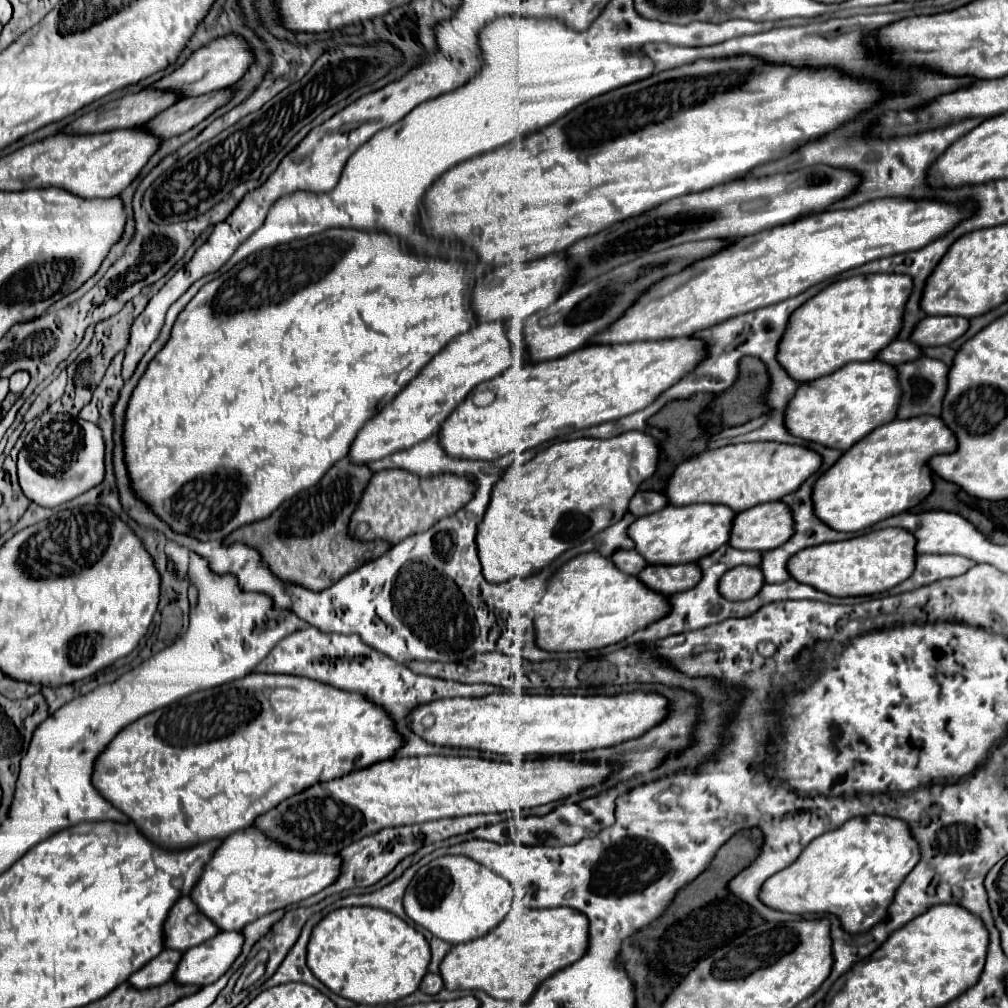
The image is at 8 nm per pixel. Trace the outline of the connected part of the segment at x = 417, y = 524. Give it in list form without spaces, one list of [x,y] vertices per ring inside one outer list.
[[[407,470],[375,472],[359,508],[351,516],[351,536],[359,540],[385,538],[391,544],[397,544],[411,534],[429,530],[441,518],[461,510],[475,496],[475,490],[477,486],[469,476],[435,474],[429,478],[419,478]]]

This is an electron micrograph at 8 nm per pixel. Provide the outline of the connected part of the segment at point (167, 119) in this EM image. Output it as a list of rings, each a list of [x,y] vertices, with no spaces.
[[[221,88],[215,92],[201,94],[201,96],[183,98],[181,102],[167,108],[165,112],[161,112],[159,116],[155,116],[153,120],[149,120],[143,126],[147,126],[151,132],[159,134],[161,138],[179,136],[179,134],[191,130],[193,126],[197,126],[199,122],[203,122],[205,118],[209,118],[221,106],[225,106],[233,98],[233,94],[235,94],[233,88]]]

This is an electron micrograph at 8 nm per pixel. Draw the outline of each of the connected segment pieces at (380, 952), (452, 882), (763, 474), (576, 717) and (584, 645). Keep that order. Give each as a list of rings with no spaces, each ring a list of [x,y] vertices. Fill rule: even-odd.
[[[353,906],[329,912],[315,928],[307,946],[307,966],[335,994],[357,1004],[393,1004],[419,990],[431,960],[421,932],[391,912]]]
[[[443,856],[415,874],[403,904],[407,916],[415,924],[449,944],[463,944],[485,936],[503,922],[511,910],[511,900],[513,888],[505,878],[465,856]]]
[[[731,444],[725,448],[703,452],[695,460],[687,460],[681,466],[677,466],[675,474],[669,480],[667,496],[669,502],[675,506],[693,502],[721,502],[729,508],[735,508],[735,512],[741,512],[763,502],[781,500],[783,496],[795,492],[809,476],[813,476],[821,468],[821,462],[821,454],[797,444]]]
[[[623,692],[615,696],[531,696],[489,694],[483,698],[449,698],[419,706],[411,714],[411,728],[427,742],[455,748],[475,748],[503,756],[555,756],[617,746],[643,736],[669,714],[669,700],[657,692]]]
[[[599,552],[579,554],[549,580],[547,592],[535,606],[537,646],[549,652],[585,652],[617,644],[637,630],[661,620],[671,610],[667,596],[651,592],[637,576],[621,572]]]

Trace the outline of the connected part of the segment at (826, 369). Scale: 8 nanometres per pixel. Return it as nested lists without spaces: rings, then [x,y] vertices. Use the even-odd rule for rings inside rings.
[[[867,274],[829,284],[791,316],[787,336],[779,346],[779,362],[795,380],[811,382],[849,362],[875,360],[899,336],[911,292],[913,280],[903,274]]]

